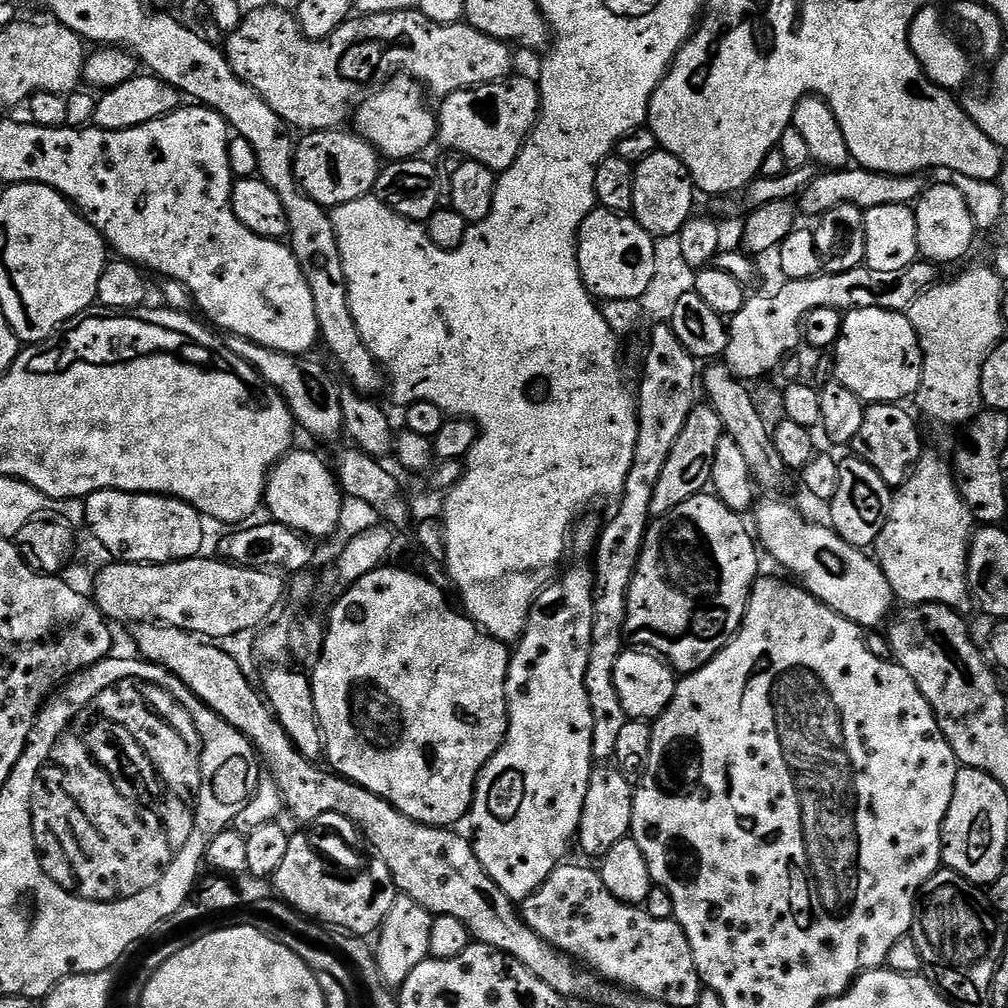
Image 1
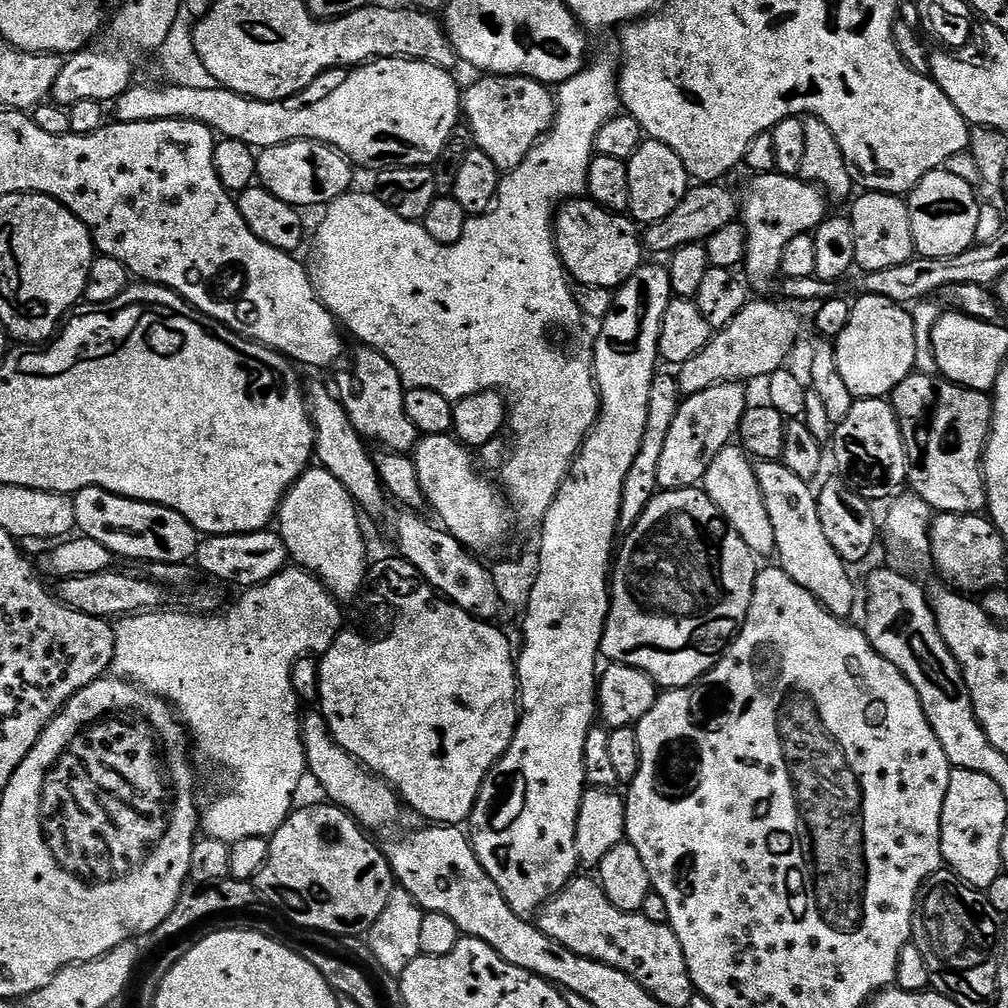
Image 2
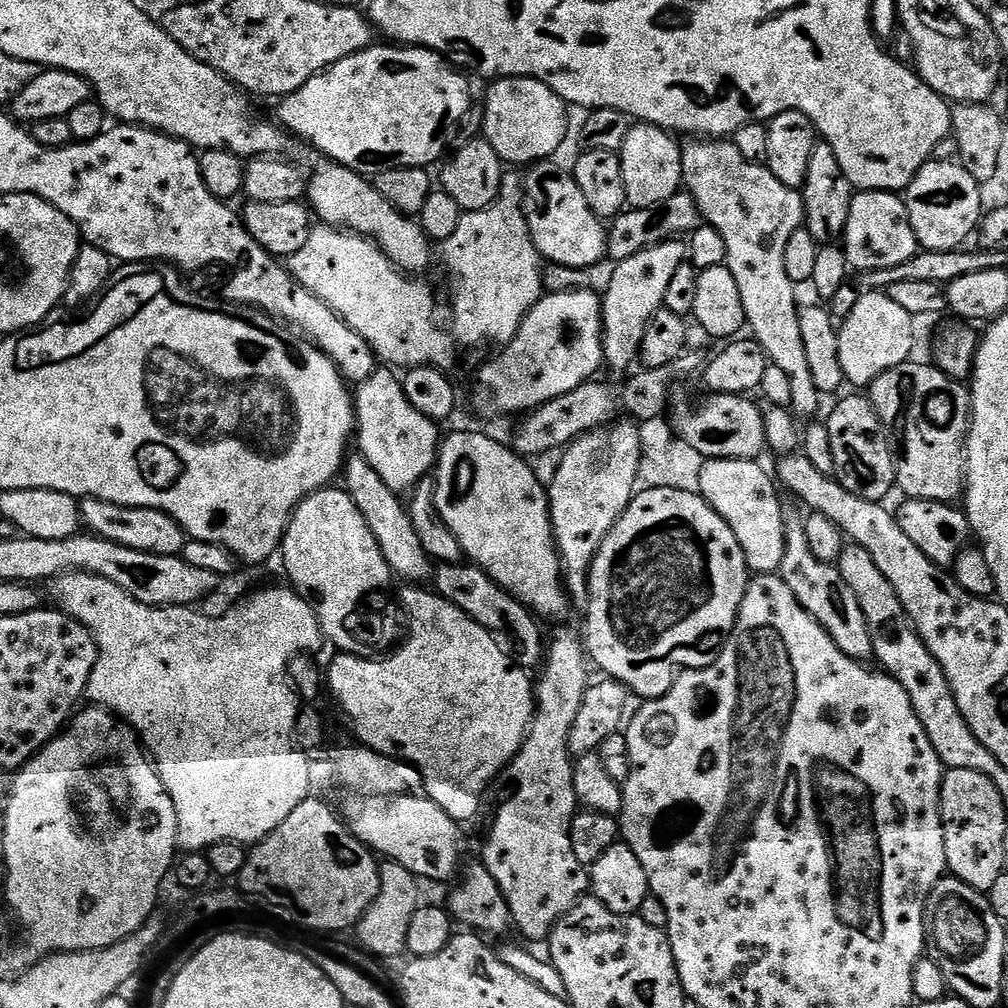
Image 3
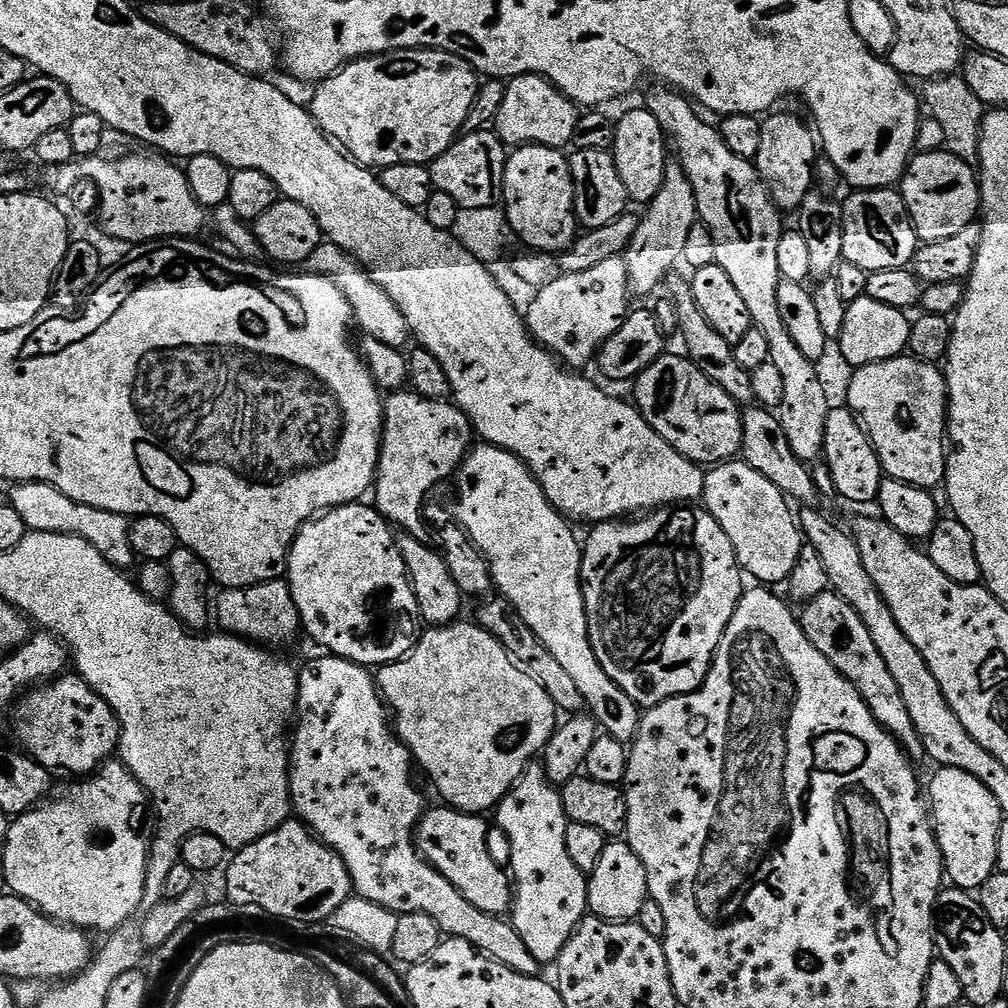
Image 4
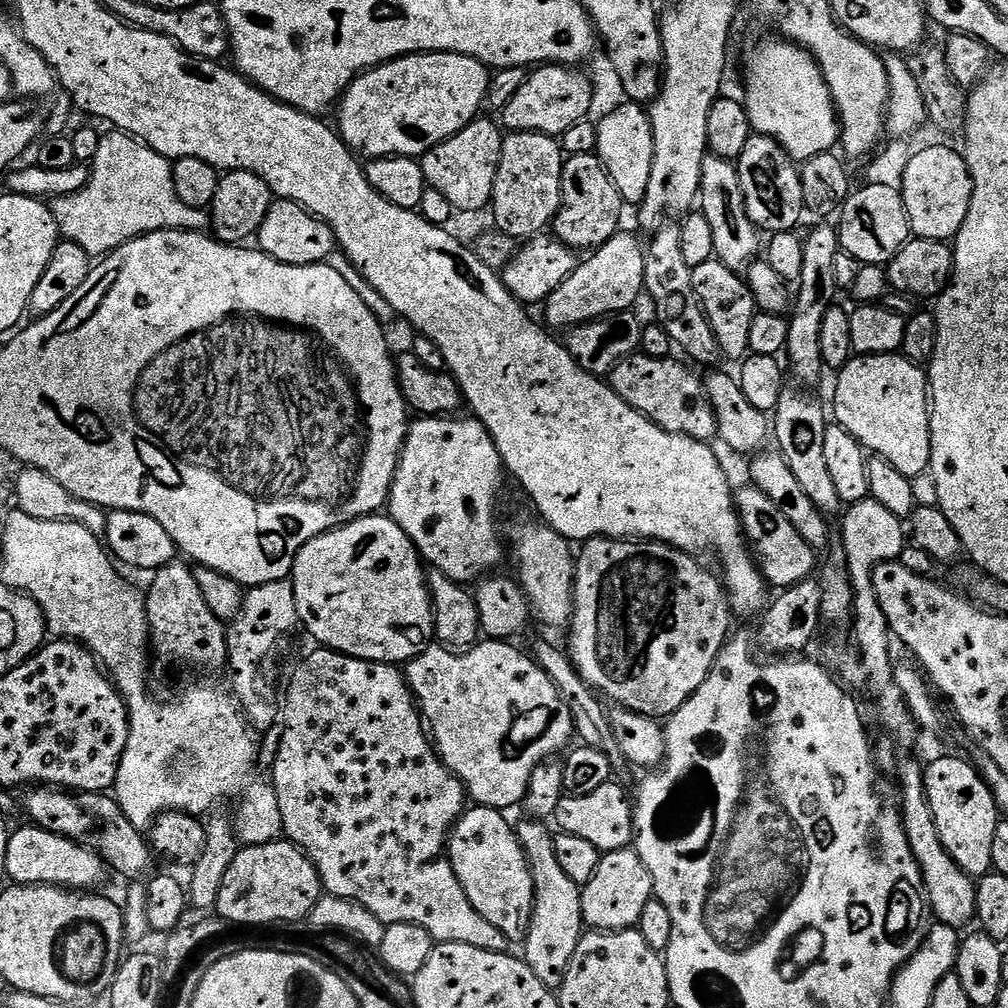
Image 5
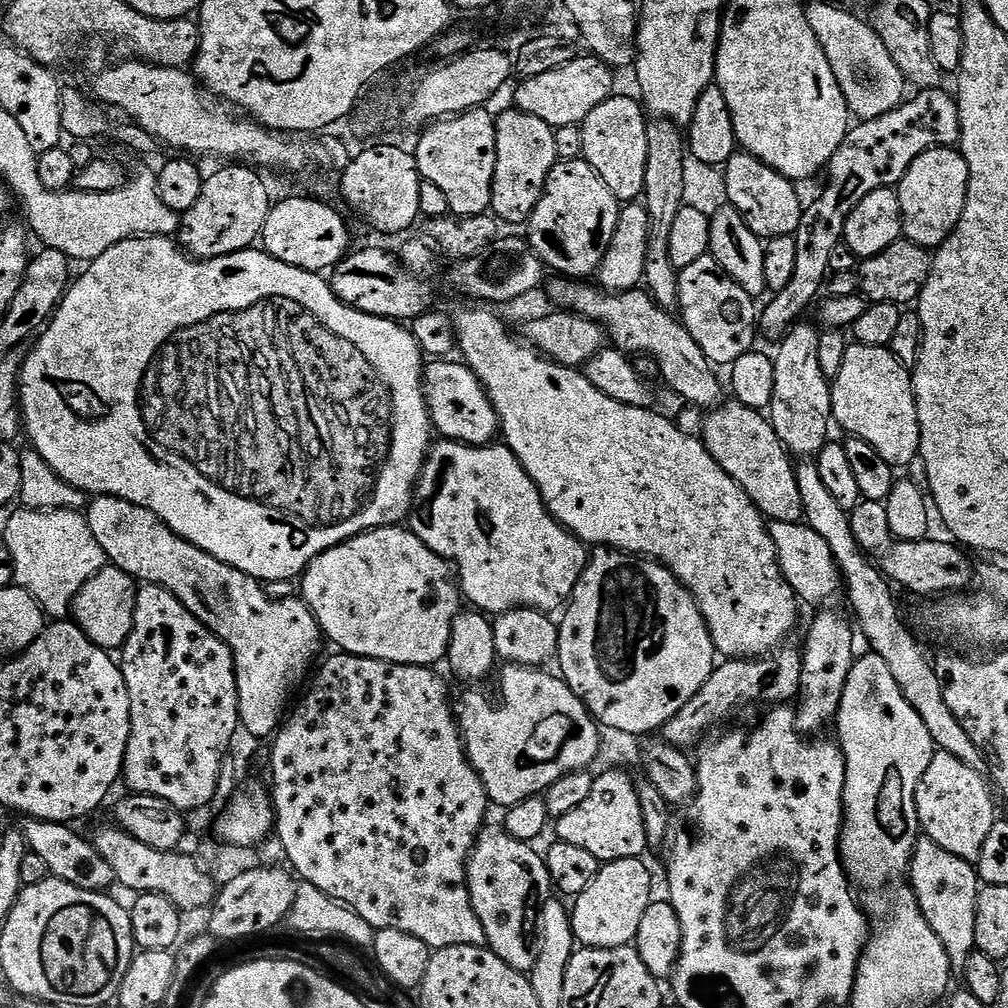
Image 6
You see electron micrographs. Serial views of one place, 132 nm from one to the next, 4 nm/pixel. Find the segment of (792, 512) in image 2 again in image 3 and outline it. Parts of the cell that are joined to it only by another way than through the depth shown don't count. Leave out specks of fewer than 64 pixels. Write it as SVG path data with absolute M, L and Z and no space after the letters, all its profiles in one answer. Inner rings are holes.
M789 519L784 526L786 534L786 554L780 563L779 577L790 586L794 598L820 623L822 630L830 634L834 646L842 650L854 660L868 662L873 659L870 630L866 622L866 614L862 614L862 606L858 606L858 598L850 586L846 586L846 578L842 578L836 564L827 564L814 558L814 550L810 550L810 542L806 536L803 523L798 519Z

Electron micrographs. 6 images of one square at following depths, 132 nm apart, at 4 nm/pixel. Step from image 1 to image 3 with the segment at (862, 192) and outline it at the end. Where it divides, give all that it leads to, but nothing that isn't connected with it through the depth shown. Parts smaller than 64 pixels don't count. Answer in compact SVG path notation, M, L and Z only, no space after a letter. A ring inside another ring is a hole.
M692 138L687 143L682 148L683 187L692 193L701 217L711 228L718 230L718 234L722 234L722 242L726 242L726 267L730 274L734 274L734 282L738 282L747 331L768 355L768 363L778 366L778 370L784 371L786 378L790 378L791 411L801 417L812 416L820 408L822 393L818 386L814 386L814 374L810 374L810 361L806 358L806 345L802 343L800 308L796 304L798 288L786 275L786 242L793 236L794 230L804 227L803 195L795 188L782 186L782 182L778 182L765 165L746 162L746 158L738 154L735 143L727 139Z

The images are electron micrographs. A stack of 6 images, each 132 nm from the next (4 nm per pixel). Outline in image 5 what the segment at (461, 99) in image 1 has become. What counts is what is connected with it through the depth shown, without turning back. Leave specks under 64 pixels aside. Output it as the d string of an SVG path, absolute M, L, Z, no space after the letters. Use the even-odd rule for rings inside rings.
M540 66L527 77L502 109L502 124L508 132L541 132L544 136L563 137L570 126L589 119L592 108L592 84L572 66Z

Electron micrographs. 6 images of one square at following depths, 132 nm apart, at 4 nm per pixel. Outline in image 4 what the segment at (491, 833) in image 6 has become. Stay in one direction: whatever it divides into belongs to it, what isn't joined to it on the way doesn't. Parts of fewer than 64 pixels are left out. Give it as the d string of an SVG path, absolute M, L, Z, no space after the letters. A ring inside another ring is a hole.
M439 806L427 813L417 824L414 833L414 843L420 850L420 855L433 864L442 875L462 895L466 902L470 902L478 910L482 910L488 916L497 918L503 917L512 907L512 897L514 895L514 885L510 879L509 873L500 869L500 864L494 857L488 853L488 824L483 815L470 812L457 812L451 806Z

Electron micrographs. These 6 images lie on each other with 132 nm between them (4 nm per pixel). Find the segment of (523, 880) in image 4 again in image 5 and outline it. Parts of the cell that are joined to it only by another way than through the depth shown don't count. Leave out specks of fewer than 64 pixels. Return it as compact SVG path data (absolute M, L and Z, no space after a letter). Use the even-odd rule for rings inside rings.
M535 818L525 819L524 825L516 828L516 837L524 848L528 865L534 878L536 905L530 918L528 937L522 941L522 959L538 974L538 982L556 990L570 970L570 958L578 950L578 942L586 925L582 914L581 885L570 882L570 877L562 870L558 854L554 854L554 836L548 833L548 824Z

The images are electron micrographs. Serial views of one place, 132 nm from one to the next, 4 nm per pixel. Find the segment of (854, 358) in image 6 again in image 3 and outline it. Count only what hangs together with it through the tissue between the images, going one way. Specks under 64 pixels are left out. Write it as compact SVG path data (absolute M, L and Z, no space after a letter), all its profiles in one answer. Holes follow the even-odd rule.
M909 362L891 368L872 381L870 399L873 410L884 423L885 432L899 445L899 455L896 456L896 488L904 491L903 495L909 500L933 500L943 504L959 501L966 487L966 441L972 415L969 389L961 381L949 379L947 374L931 363Z

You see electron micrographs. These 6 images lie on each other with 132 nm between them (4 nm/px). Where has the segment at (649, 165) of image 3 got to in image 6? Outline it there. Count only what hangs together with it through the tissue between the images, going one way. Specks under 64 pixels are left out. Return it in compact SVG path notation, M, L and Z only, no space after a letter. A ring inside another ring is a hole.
M613 94L606 102L594 106L594 110L590 110L584 123L579 125L582 134L582 150L584 151L582 159L596 171L598 178L602 178L602 182L606 182L610 194L614 194L621 202L636 202L643 197L644 183L646 182L647 129L648 120L641 101L636 98L631 100L630 97L619 96L619 94Z

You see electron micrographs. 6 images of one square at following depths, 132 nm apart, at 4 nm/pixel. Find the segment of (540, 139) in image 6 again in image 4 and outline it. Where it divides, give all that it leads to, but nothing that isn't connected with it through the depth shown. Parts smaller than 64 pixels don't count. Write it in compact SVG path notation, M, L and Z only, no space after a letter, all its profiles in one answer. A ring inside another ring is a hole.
M522 144L507 153L504 161L504 190L502 209L511 235L534 252L559 254L567 250L578 235L578 221L574 206L574 182L568 156L559 148L547 148L541 144Z

